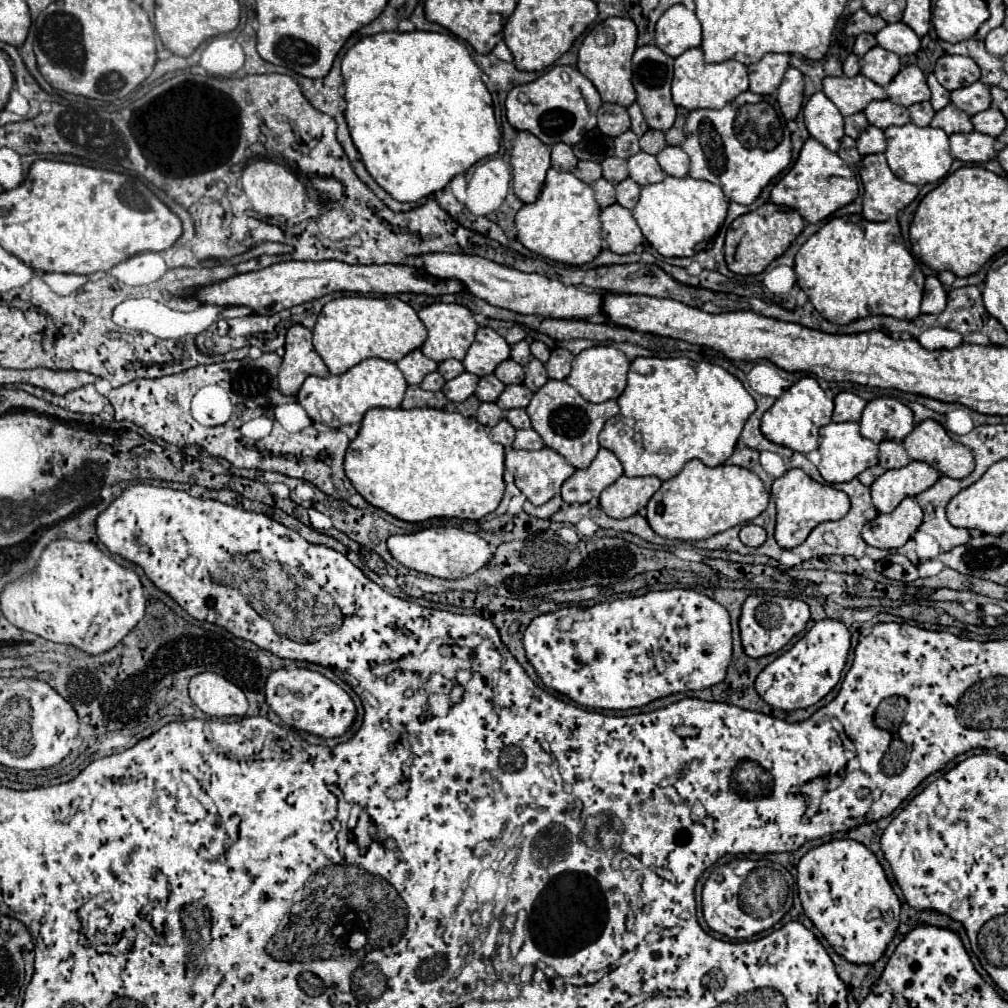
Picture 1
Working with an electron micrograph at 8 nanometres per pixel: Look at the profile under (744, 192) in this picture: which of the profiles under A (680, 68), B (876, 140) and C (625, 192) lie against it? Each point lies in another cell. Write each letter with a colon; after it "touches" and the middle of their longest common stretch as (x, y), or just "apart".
A: touches (722, 106)
B: apart
C: apart

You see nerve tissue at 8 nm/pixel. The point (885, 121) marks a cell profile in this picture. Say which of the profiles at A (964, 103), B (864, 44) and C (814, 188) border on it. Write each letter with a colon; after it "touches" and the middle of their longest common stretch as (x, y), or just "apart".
A: apart
B: apart
C: apart

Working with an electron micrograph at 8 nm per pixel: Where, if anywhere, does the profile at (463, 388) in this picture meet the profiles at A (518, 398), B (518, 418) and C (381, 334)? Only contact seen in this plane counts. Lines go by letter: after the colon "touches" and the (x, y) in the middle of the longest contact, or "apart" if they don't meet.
A: apart
B: apart
C: apart

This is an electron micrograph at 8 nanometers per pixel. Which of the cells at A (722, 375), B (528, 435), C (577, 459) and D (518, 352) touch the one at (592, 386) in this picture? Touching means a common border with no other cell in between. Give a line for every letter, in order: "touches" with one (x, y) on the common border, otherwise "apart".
A: touches (626, 381)
B: apart
C: touches (585, 398)
D: apart

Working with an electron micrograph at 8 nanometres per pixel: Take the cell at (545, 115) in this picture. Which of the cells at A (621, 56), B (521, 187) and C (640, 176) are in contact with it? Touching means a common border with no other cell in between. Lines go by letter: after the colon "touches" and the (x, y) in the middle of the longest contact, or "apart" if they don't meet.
A: touches (590, 81)
B: touches (535, 136)
C: apart

